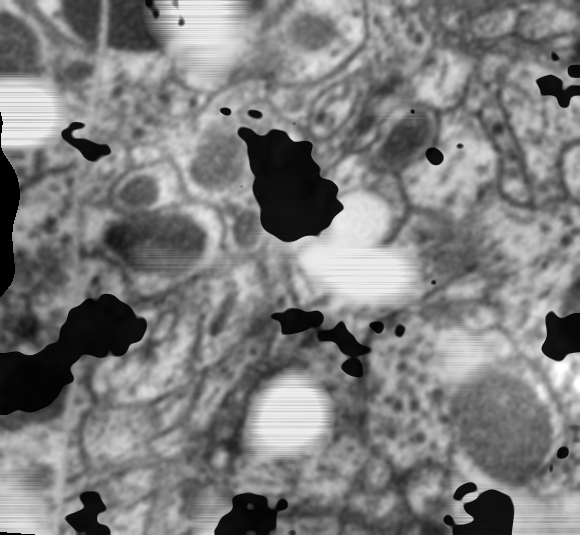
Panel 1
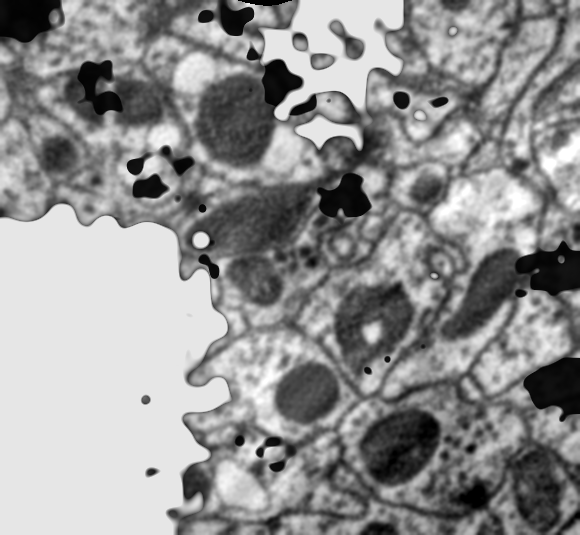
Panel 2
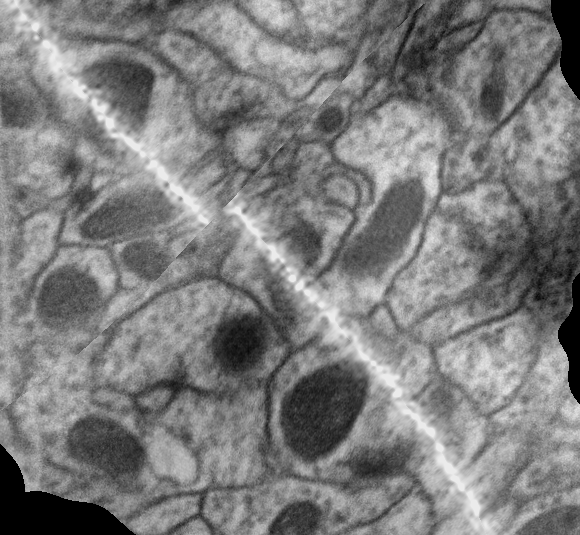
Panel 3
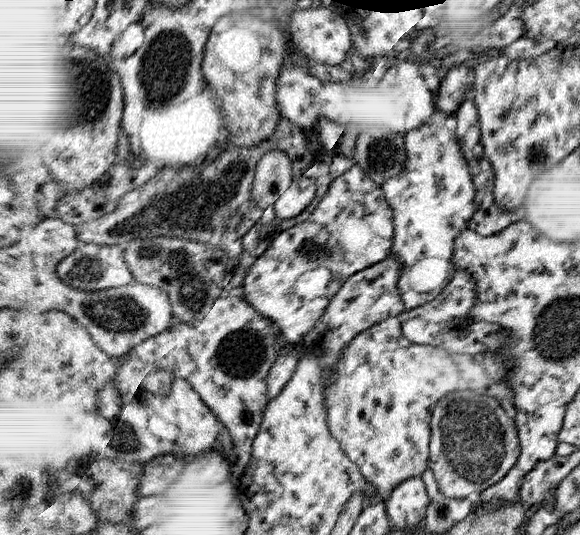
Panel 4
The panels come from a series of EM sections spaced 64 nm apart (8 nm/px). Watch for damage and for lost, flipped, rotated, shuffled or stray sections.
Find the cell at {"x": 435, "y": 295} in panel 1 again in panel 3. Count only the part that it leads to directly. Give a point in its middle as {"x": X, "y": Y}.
{"x": 453, "y": 263}

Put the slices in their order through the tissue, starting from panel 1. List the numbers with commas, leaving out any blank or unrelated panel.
1, 4, 2, 3

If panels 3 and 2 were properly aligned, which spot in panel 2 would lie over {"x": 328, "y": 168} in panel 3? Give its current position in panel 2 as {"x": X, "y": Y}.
{"x": 426, "y": 238}

